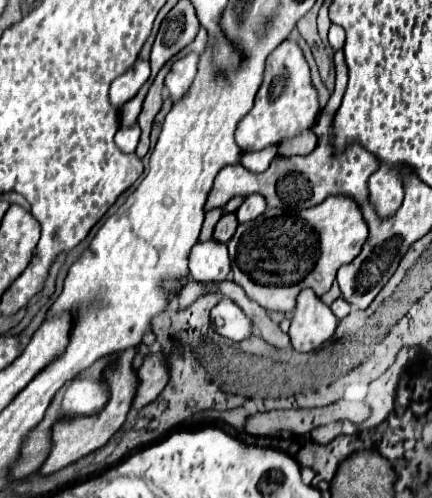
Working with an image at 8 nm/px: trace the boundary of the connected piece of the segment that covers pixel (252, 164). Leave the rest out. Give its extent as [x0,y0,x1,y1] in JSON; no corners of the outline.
[238,145,278,173]

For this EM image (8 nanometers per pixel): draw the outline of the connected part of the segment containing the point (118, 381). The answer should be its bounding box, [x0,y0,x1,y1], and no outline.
[38,347,138,473]

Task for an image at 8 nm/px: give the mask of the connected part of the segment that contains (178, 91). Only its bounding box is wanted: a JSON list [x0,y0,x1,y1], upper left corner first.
[166,53,198,101]

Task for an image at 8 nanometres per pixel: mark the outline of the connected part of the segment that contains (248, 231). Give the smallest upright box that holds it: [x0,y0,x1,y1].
[228,195,368,313]

